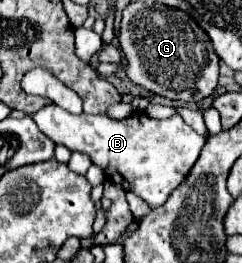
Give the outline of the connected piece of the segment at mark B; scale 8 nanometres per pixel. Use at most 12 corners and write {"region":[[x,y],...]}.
{"region":[[33,114],[55,144],[161,206],[207,136],[181,116]]}

